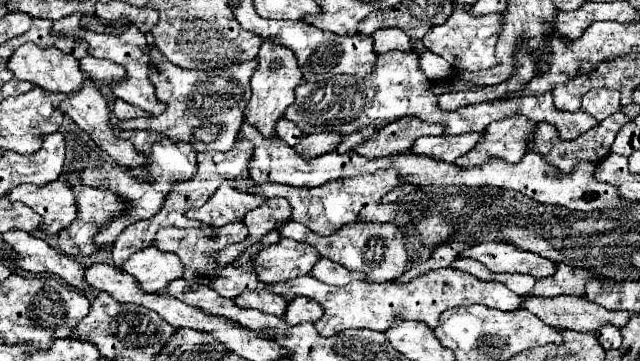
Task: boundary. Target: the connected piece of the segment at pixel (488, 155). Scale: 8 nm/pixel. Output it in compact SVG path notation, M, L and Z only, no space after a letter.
M513 116L509 120L493 122L487 126L485 134L481 136L479 144L473 148L473 152L461 156L455 160L455 166L459 168L471 168L481 166L489 162L491 158L499 158L505 162L519 162L525 154L525 144L529 134L533 132L533 124L529 120Z

